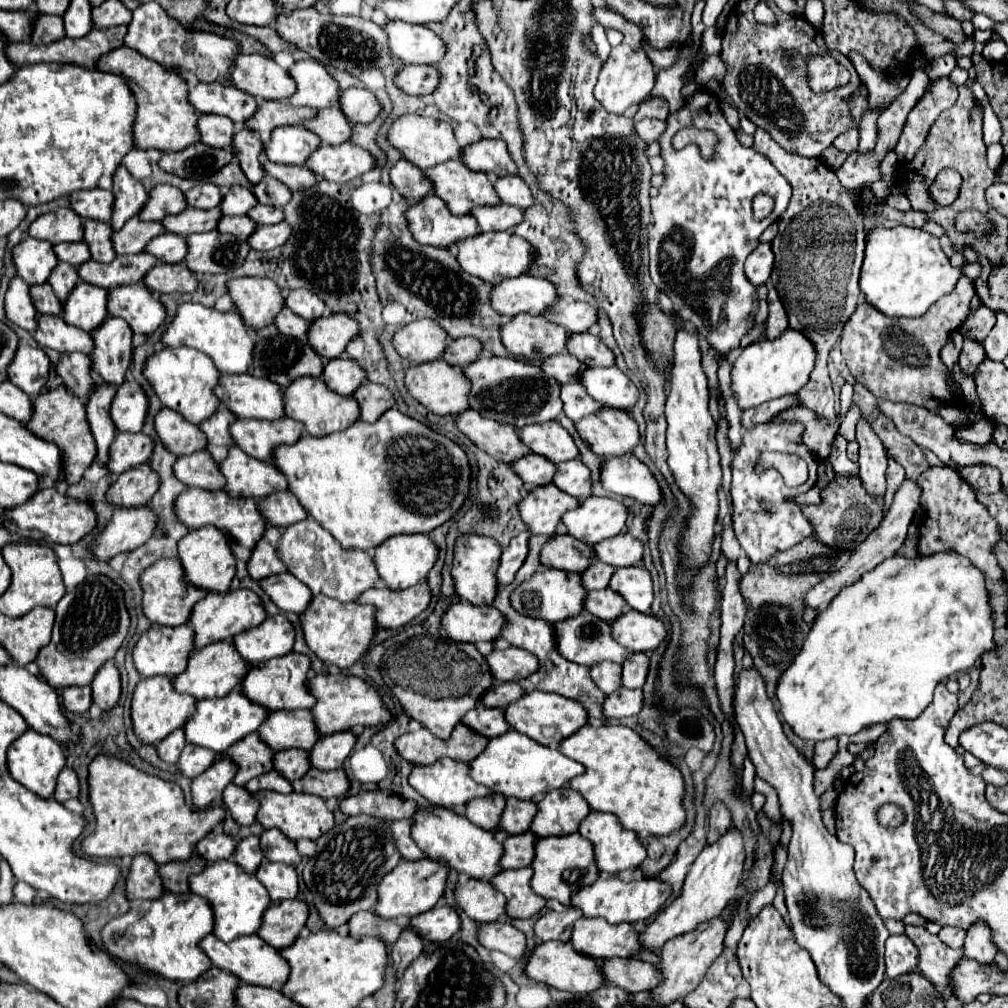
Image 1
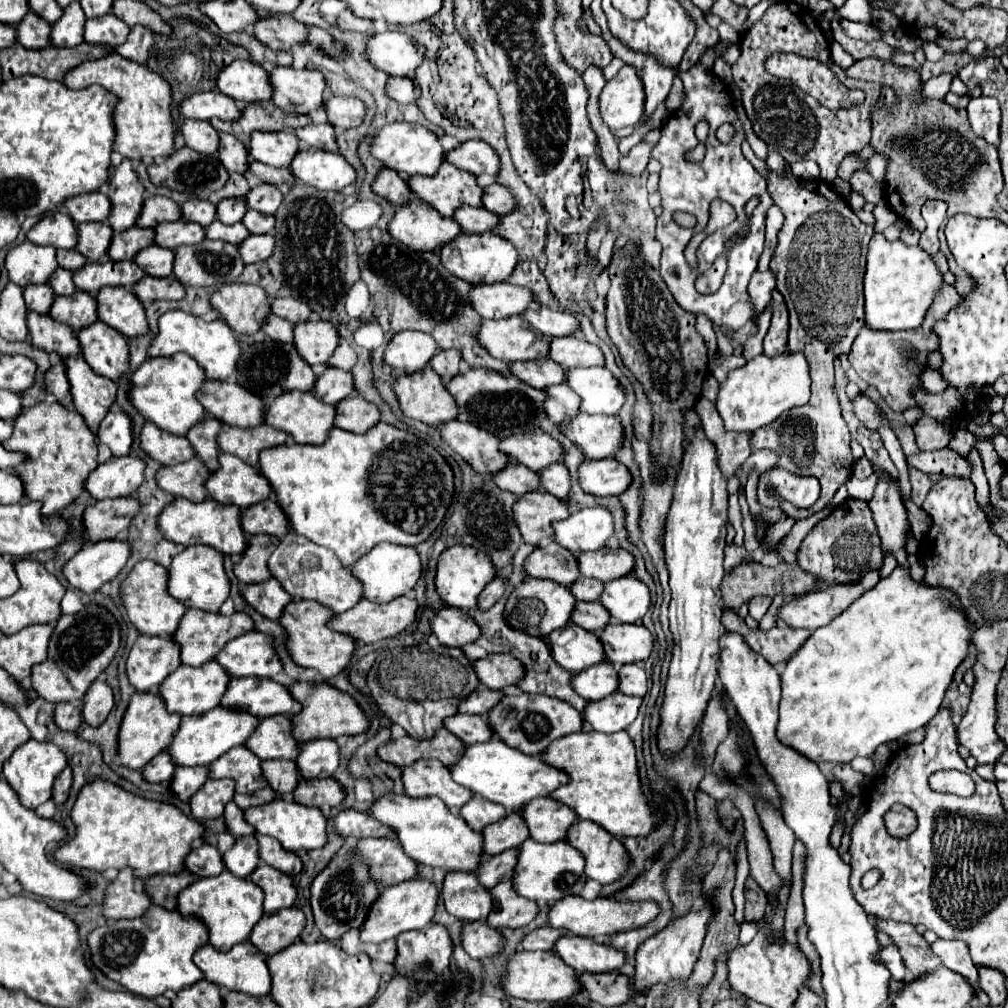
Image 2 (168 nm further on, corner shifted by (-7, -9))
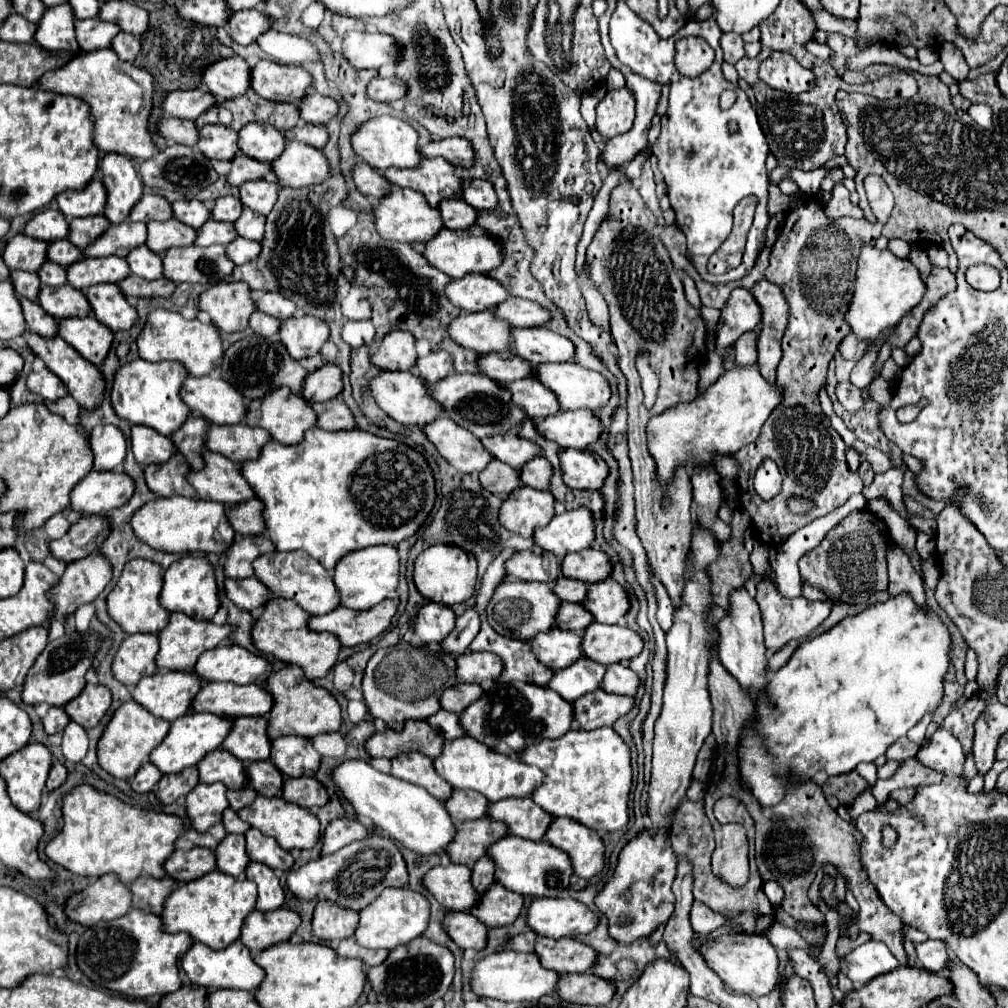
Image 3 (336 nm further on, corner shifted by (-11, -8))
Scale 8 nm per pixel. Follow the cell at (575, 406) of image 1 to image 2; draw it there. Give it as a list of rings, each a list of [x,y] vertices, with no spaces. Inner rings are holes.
[[[565,383],[547,387],[547,401],[545,401],[545,413],[553,423],[563,423],[563,419],[571,419],[573,415],[579,415],[579,395],[571,391]]]

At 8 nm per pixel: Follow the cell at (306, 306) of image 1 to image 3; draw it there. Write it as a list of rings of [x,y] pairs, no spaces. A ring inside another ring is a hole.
[[[269,292],[269,294],[261,296],[257,300],[257,308],[277,320],[287,320],[287,318],[295,316],[295,312],[297,312],[297,306],[291,300],[287,300],[285,296],[281,296],[279,292]]]

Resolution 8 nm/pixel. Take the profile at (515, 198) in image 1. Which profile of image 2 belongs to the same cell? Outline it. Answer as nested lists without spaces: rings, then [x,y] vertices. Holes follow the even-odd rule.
[[[493,183],[483,189],[483,207],[497,215],[507,215],[507,211],[511,211],[511,207],[515,207],[515,199],[507,191],[507,187]]]

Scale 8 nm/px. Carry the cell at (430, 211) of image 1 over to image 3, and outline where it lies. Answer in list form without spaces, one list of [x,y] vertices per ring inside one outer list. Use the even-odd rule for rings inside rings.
[[[393,186],[391,192],[381,200],[381,204],[375,206],[375,226],[381,238],[411,244],[411,242],[431,240],[435,234],[439,234],[439,230],[443,228],[443,222],[439,218],[439,210],[427,206],[427,200],[423,198],[423,194]]]

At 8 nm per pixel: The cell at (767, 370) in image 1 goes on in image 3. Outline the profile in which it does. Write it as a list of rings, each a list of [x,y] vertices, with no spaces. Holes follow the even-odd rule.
[[[757,364],[743,366],[743,368],[735,366],[733,370],[725,370],[721,374],[721,378],[707,388],[707,392],[703,396],[697,396],[689,404],[677,404],[675,408],[669,408],[667,412],[651,418],[651,422],[647,426],[647,434],[649,434],[647,442],[649,442],[651,454],[655,456],[655,462],[657,462],[659,482],[663,486],[669,484],[671,476],[673,476],[673,468],[679,464],[693,462],[695,458],[697,458],[697,462],[707,464],[713,460],[715,454],[735,454],[739,448],[755,442],[767,416],[775,410],[775,406],[779,406],[781,400],[783,400],[783,386],[779,386],[777,382],[767,382],[767,378],[763,378],[759,374]]]

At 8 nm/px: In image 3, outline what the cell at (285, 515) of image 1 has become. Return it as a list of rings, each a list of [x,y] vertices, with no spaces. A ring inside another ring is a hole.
[[[257,498],[229,506],[227,518],[237,534],[265,534],[263,506],[259,506]]]

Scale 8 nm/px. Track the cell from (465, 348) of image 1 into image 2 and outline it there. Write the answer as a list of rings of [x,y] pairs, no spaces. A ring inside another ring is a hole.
[[[441,349],[437,351],[429,365],[433,367],[433,371],[437,375],[441,375],[443,379],[451,379],[455,373],[459,373],[459,365],[461,365],[461,355],[455,349]]]

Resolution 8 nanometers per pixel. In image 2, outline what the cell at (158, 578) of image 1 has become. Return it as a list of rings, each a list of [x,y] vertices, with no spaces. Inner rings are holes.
[[[139,561],[127,579],[121,583],[121,601],[127,609],[129,621],[139,633],[165,637],[179,627],[179,619],[185,613],[185,607],[167,595],[167,569],[153,561]]]

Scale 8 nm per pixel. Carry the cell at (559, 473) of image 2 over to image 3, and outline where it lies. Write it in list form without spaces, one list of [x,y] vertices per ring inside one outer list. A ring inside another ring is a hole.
[[[533,458],[521,468],[523,486],[531,486],[537,490],[547,490],[553,478],[553,466],[545,458]]]

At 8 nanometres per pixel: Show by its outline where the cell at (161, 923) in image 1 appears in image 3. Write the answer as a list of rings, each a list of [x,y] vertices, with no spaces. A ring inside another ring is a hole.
[[[131,908],[117,920],[99,922],[85,930],[77,944],[77,964],[101,988],[129,998],[147,998],[153,994],[169,994],[183,986],[179,958],[183,958],[191,944],[193,938],[189,934],[163,932],[161,916]]]

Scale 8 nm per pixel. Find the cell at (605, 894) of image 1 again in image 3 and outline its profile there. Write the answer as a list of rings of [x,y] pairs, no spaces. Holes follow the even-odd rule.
[[[537,898],[529,908],[529,926],[539,936],[581,938],[597,924],[599,918],[575,898]]]

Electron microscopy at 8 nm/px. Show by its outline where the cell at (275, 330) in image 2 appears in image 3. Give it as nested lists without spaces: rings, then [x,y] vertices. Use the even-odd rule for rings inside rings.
[[[257,310],[257,312],[251,316],[249,326],[253,328],[253,332],[257,332],[257,334],[261,334],[261,336],[275,336],[275,334],[279,334],[281,322],[275,320],[275,318],[271,318],[269,314],[263,314],[263,312]]]

